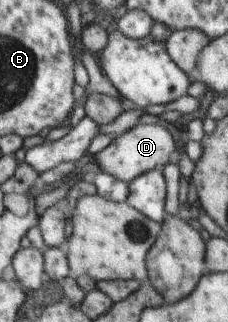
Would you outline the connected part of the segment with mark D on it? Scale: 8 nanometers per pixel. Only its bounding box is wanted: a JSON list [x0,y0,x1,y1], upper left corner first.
[94,125,177,184]

